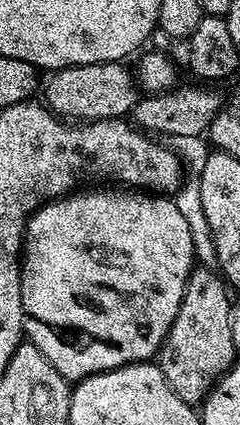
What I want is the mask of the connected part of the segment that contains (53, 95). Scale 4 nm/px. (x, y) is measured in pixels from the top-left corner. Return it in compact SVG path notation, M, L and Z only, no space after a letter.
M99 62L85 66L67 66L55 71L43 87L43 101L53 114L65 120L97 122L131 115L138 101L138 82L124 62Z

